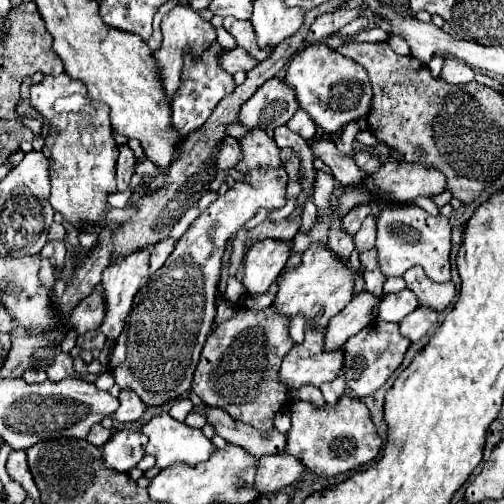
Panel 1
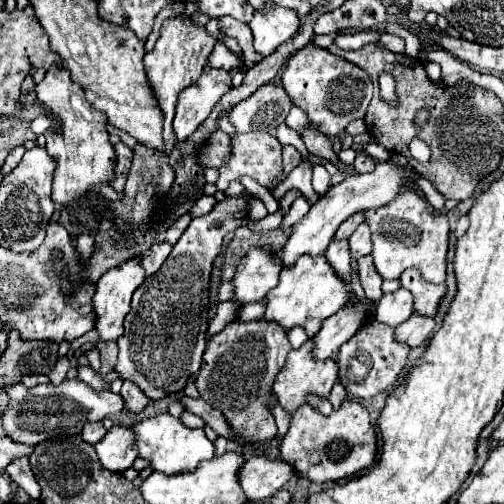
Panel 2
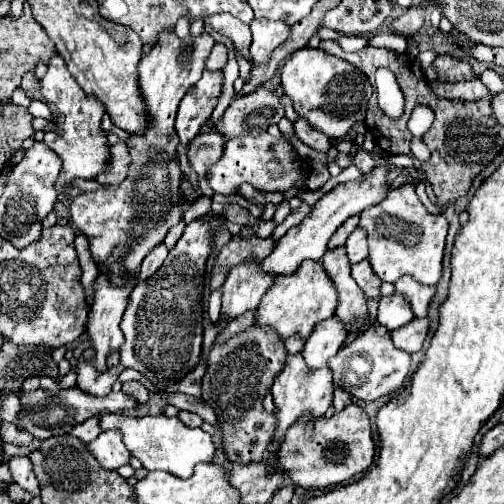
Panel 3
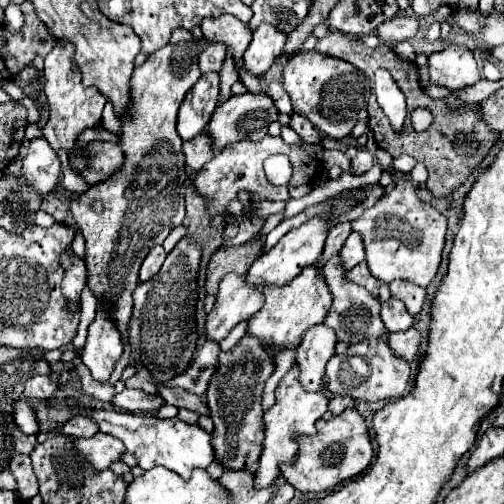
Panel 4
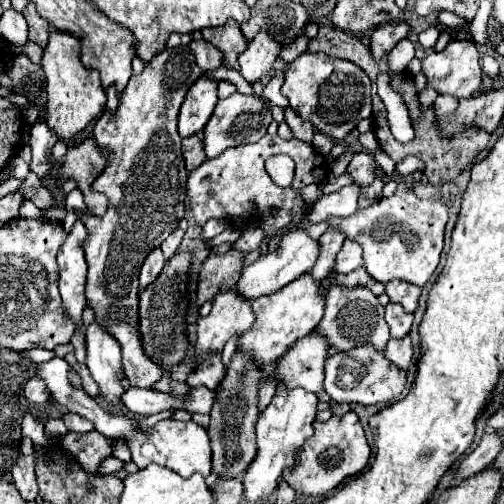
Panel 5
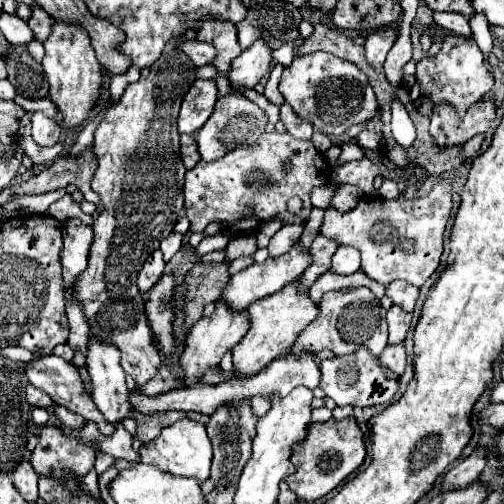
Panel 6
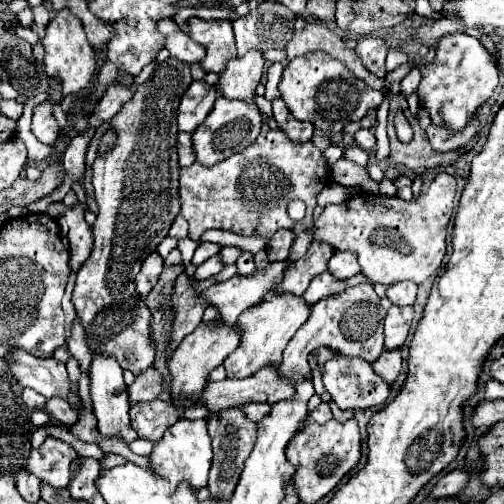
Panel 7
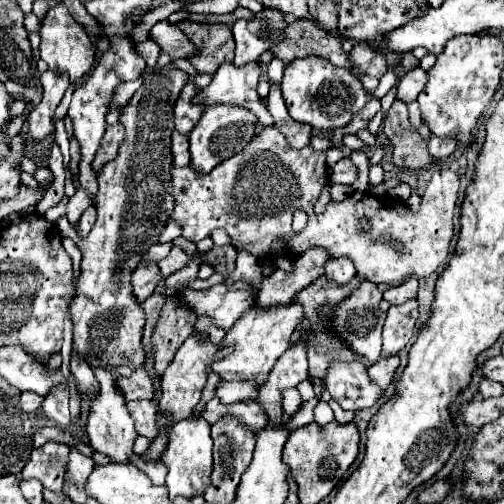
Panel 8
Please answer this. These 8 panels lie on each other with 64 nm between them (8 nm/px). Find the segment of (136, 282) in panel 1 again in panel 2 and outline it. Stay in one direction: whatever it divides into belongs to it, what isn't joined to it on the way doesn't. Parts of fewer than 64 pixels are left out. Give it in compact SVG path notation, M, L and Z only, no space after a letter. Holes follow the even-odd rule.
M138 258L126 260L122 266L108 270L106 274L100 276L100 280L96 282L96 294L94 294L94 328L98 330L100 342L118 342L118 338L122 336L122 320L128 314L130 308L130 298L134 294L134 290L146 280L144 276L144 268L140 264Z

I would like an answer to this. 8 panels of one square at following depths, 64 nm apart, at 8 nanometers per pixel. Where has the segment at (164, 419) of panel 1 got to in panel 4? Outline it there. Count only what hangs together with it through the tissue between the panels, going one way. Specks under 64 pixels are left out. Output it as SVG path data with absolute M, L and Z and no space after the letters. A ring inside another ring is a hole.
M84 408L84 414L96 420L100 432L120 438L142 470L148 470L160 464L176 472L184 480L188 480L196 468L206 470L214 460L210 434L202 430L198 424L186 424L178 418L160 420L150 414L128 414L128 412L112 412L112 410L98 410L98 408Z

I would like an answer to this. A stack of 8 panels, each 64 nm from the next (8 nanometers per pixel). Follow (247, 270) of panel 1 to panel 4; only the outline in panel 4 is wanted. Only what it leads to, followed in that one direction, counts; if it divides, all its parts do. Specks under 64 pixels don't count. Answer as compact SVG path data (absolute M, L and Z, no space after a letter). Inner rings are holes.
M228 274L220 282L214 310L206 316L204 338L222 342L236 324L250 320L260 310L260 296L262 292L252 292L244 284L244 276Z

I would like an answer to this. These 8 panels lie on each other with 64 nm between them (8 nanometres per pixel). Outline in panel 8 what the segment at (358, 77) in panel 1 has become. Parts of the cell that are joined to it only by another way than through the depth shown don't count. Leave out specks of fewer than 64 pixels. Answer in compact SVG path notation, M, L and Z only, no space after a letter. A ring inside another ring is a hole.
M308 56L308 58L294 60L292 64L286 66L284 78L282 78L282 96L286 100L286 108L290 116L296 122L310 124L312 128L318 128L318 130L334 130L334 128L344 128L348 120L352 120L352 116L368 102L368 98L372 96L382 98L398 82L398 74L400 72L396 72L394 66L388 68L378 88L372 94L368 94L362 88L360 80L352 76L350 70L338 68L330 60Z

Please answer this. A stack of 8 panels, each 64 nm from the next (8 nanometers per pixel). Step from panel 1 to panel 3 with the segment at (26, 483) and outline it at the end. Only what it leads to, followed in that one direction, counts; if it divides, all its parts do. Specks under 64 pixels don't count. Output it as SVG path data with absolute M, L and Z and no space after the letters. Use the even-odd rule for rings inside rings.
M16 456L8 462L8 468L10 468L10 474L12 474L12 480L24 488L28 494L32 496L38 496L40 494L40 488L38 488L38 480L36 480L36 474L32 470L32 462L28 456Z

